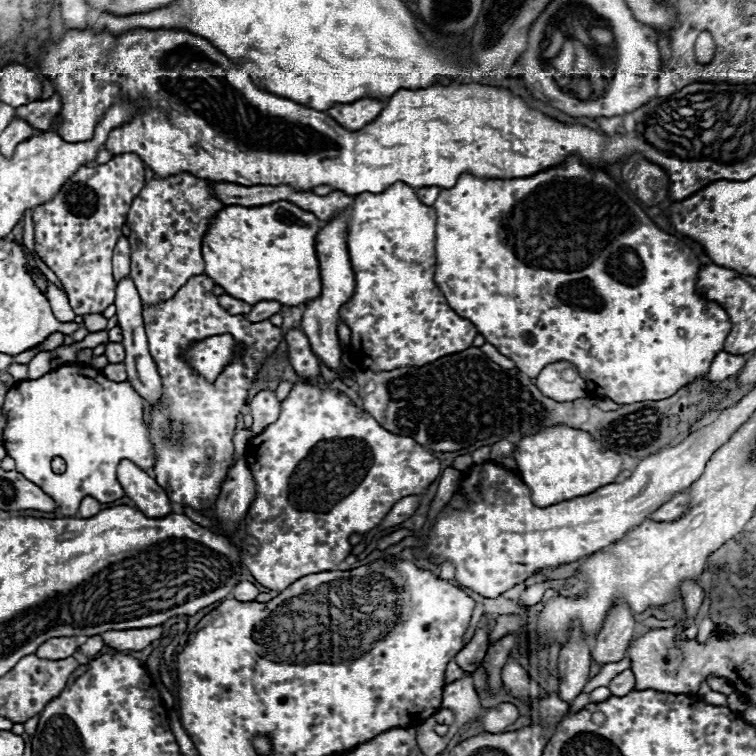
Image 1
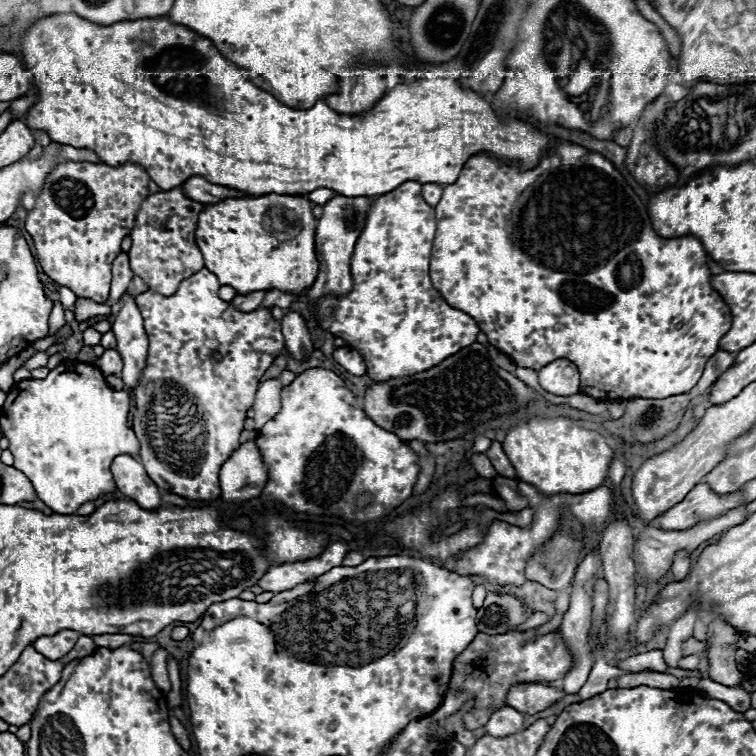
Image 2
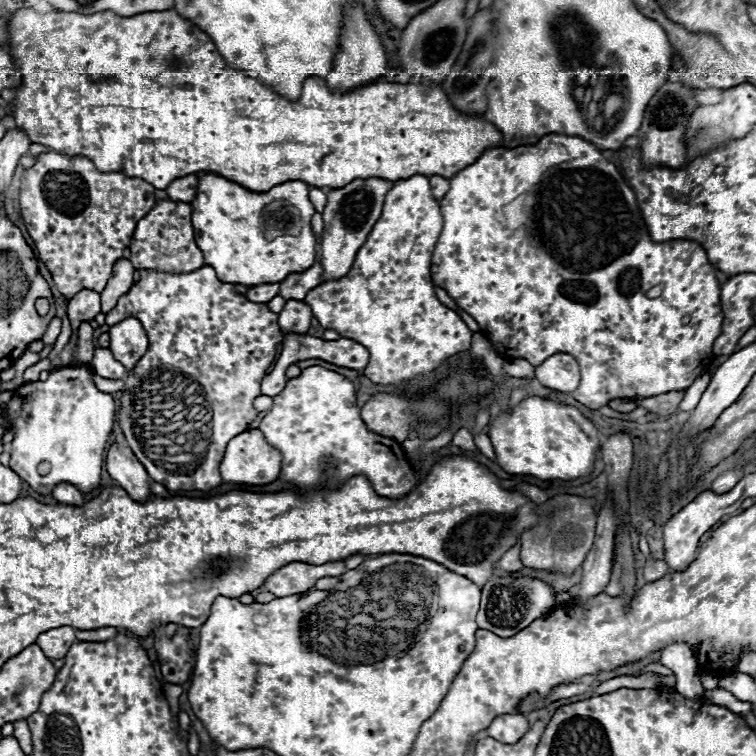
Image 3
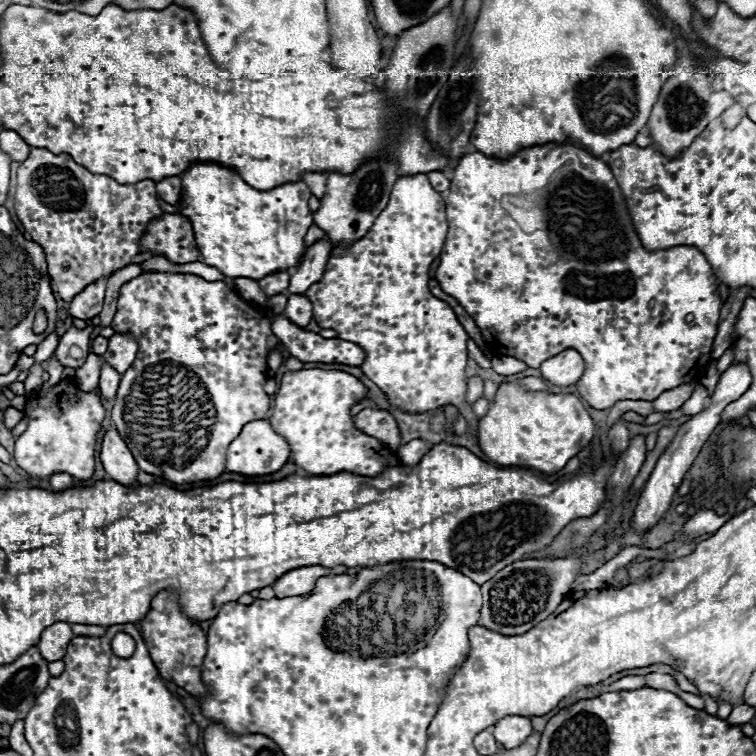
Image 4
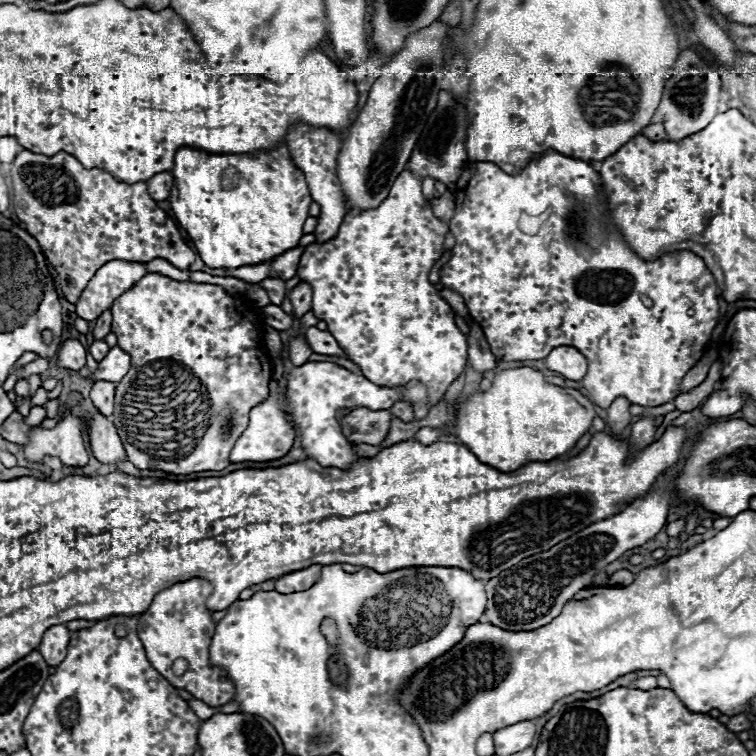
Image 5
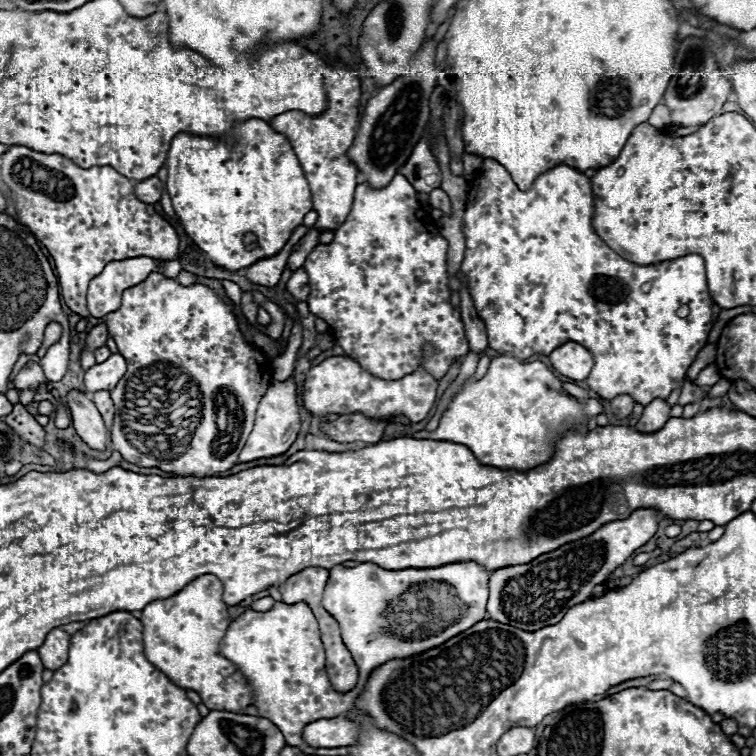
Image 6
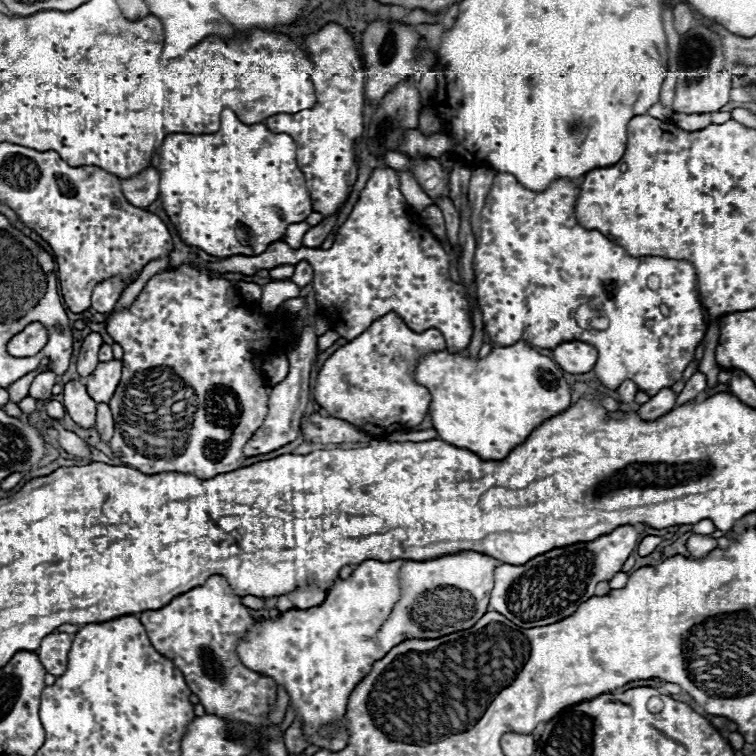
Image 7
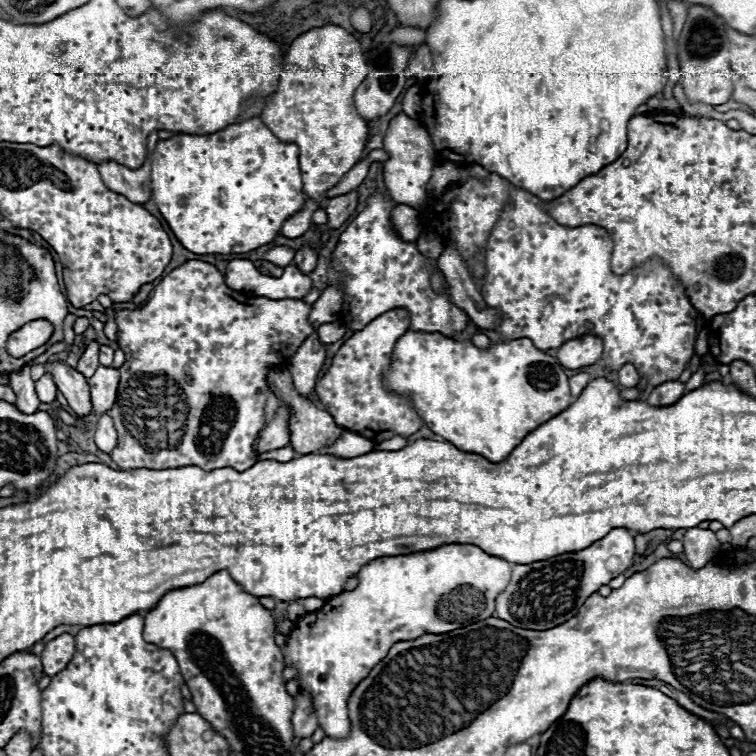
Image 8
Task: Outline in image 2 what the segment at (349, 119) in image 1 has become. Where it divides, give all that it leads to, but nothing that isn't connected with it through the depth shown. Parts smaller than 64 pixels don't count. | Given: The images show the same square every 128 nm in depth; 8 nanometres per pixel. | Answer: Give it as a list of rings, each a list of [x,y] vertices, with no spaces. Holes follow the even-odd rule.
[[[360,66],[340,80],[340,92],[330,94],[326,104],[338,114],[362,114],[368,112],[384,94],[384,74],[376,68]]]

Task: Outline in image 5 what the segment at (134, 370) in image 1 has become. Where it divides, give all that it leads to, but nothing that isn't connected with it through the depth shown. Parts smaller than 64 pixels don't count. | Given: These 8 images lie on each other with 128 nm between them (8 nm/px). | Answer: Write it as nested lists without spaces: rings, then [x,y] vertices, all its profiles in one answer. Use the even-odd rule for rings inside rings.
[[[114,346],[106,354],[106,358],[100,360],[98,370],[94,372],[94,380],[108,380],[118,384],[128,370],[130,370],[130,354],[124,352],[120,346]]]

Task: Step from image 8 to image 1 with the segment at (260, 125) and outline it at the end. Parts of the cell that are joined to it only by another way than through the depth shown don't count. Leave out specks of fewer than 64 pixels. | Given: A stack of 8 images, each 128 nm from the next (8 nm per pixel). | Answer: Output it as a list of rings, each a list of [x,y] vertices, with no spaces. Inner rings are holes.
[[[286,200],[256,208],[226,206],[216,214],[216,222],[212,222],[208,238],[204,238],[204,274],[222,286],[226,294],[252,306],[262,300],[276,300],[284,306],[312,302],[322,294],[316,256],[318,232],[320,220]]]

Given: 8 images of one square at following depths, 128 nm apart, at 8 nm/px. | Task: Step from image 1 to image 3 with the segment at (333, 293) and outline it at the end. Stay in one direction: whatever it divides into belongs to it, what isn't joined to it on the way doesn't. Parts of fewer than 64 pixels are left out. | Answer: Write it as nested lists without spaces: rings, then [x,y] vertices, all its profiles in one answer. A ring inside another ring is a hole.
[[[372,178],[372,180],[356,180],[344,188],[328,192],[328,204],[322,212],[324,230],[322,230],[322,242],[320,242],[320,246],[322,246],[322,256],[320,256],[322,282],[340,280],[350,272],[354,256],[360,250],[360,246],[366,242],[376,220],[380,218],[384,196],[392,186],[394,186],[392,182]]]

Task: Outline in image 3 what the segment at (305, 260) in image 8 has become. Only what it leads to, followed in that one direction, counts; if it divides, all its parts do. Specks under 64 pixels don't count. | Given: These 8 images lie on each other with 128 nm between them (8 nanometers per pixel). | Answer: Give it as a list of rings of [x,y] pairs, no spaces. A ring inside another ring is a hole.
[[[286,302],[278,316],[278,324],[284,334],[306,334],[310,328],[312,310],[308,310],[304,302]]]

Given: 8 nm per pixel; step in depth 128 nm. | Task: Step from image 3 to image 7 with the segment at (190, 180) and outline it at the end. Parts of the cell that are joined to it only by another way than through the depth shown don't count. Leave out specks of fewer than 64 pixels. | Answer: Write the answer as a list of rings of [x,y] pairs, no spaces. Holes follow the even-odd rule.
[[[146,168],[144,172],[122,180],[122,192],[134,206],[146,208],[158,198],[158,182],[160,174],[156,172],[156,168]]]

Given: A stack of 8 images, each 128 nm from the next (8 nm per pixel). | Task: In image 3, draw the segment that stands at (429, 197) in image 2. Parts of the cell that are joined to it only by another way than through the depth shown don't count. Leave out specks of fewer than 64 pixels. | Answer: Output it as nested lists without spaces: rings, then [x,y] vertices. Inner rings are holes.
[[[430,176],[430,186],[432,186],[432,196],[436,200],[442,200],[444,194],[448,192],[450,182],[446,178],[440,178],[440,176]]]

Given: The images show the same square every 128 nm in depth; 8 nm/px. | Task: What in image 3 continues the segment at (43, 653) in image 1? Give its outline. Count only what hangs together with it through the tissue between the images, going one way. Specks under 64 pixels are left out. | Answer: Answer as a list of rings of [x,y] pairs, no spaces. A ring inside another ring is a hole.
[[[60,626],[56,630],[48,630],[40,634],[36,640],[36,644],[50,660],[64,658],[74,642],[76,642],[76,630],[72,626]]]

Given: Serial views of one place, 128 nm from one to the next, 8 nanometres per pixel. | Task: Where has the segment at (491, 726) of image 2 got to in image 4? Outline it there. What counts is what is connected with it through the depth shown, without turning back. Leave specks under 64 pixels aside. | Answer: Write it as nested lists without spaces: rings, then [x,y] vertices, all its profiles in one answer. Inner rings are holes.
[[[504,716],[492,726],[492,734],[502,748],[516,748],[532,734],[532,724],[524,716]]]

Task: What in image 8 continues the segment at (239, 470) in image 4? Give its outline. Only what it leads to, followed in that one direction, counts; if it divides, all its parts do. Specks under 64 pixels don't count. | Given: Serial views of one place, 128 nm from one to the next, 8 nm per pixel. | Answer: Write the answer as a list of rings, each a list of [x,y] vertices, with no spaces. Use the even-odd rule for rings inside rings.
[[[310,334],[298,352],[290,358],[290,374],[292,384],[300,396],[308,396],[314,390],[316,376],[324,364],[326,358],[326,344],[318,340],[318,334]],[[284,404],[278,406],[274,418],[268,422],[268,426],[258,434],[256,438],[256,452],[268,452],[276,448],[284,448],[290,444],[290,432],[288,432],[288,408]]]

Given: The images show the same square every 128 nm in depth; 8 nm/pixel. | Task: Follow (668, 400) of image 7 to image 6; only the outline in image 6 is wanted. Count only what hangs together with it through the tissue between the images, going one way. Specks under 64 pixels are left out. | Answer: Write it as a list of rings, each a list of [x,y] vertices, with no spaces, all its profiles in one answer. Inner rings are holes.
[[[652,400],[648,406],[644,406],[644,414],[642,418],[638,420],[638,424],[634,426],[638,432],[644,432],[644,434],[652,434],[656,430],[660,430],[670,418],[670,406],[666,404],[666,400]]]

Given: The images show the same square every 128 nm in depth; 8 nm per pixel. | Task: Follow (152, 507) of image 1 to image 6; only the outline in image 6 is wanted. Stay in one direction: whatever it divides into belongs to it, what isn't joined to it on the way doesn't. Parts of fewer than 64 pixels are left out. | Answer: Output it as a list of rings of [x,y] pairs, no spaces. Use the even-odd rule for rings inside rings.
[[[72,390],[68,394],[68,408],[72,412],[72,424],[78,432],[78,436],[98,452],[104,452],[112,442],[110,442],[110,432],[104,426],[104,420],[100,412],[96,410],[94,402],[88,400],[84,392]]]

